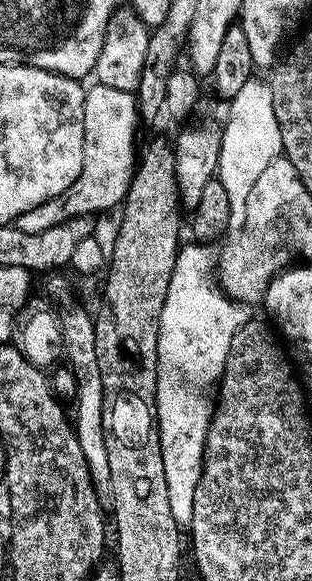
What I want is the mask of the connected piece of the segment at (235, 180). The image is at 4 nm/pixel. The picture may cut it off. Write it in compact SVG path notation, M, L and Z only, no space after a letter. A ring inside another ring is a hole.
M253 75L245 81L239 93L228 104L227 121L222 126L221 142L215 159L215 173L227 193L232 220L240 220L247 211L247 195L251 187L273 160L284 154L282 129L275 118L272 86Z

